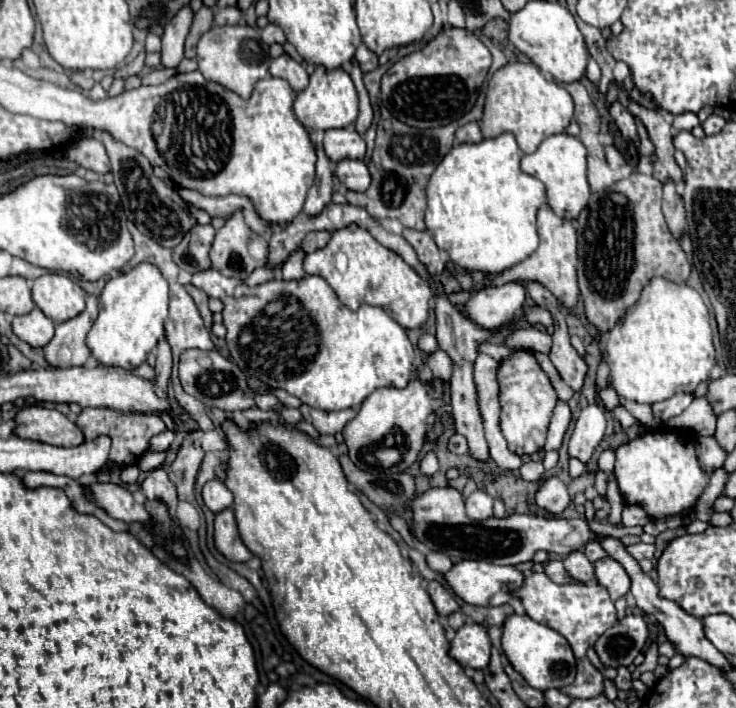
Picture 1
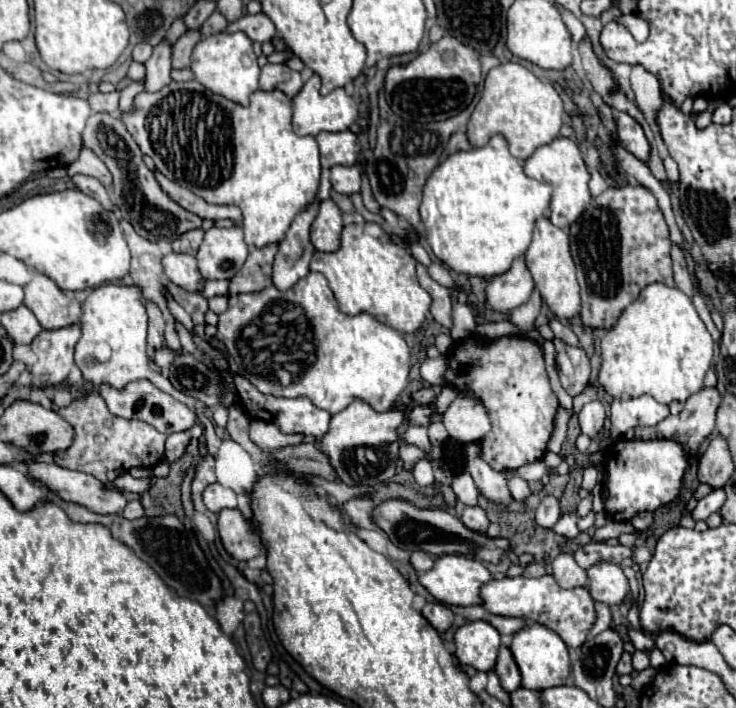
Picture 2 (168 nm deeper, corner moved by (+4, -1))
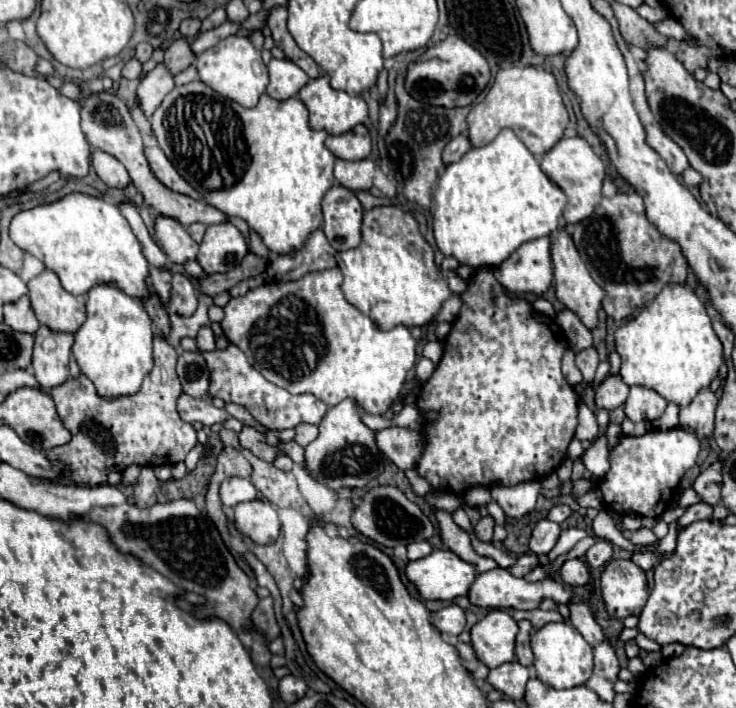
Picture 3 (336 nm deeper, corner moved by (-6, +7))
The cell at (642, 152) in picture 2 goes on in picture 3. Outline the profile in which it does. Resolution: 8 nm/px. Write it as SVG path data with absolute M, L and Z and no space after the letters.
M656 123L646 125L646 143L666 161L668 169L674 175L680 175L688 167L688 159L686 159L684 151L662 131L660 125L656 125Z

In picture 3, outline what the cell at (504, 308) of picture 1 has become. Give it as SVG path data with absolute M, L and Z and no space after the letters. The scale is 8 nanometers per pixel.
M550 237L524 243L494 269L494 277L512 295L542 295L552 283Z

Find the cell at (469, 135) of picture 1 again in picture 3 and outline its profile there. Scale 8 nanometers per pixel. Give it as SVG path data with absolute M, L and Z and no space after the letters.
M462 133L462 135L454 137L454 139L446 145L446 149L444 149L444 153L442 153L442 159L444 159L446 165L448 165L448 163L454 163L456 159L460 159L460 155L464 155L464 151L470 151L470 149L472 149L472 143L470 143L468 135Z

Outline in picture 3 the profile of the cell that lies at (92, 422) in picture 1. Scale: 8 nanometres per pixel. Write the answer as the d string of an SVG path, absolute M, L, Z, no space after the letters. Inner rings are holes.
M154 339L154 369L146 375L142 387L134 395L104 399L96 393L94 383L80 375L50 391L64 427L72 433L72 441L48 451L50 459L60 459L70 471L72 483L102 485L108 471L122 471L128 465L174 465L184 461L188 451L196 445L196 429L180 421L176 411L176 397L170 385L180 385L176 375L176 351L164 341ZM158 403L166 403L158 409ZM150 421L150 423L148 423ZM150 425L150 429L148 429Z

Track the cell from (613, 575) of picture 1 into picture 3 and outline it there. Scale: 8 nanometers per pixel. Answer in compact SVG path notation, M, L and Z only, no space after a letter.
M610 559L602 569L600 585L608 613L618 619L640 613L648 599L646 573L630 559Z

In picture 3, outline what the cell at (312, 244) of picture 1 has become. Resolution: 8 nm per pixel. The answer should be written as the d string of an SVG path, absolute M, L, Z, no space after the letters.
M336 183L324 195L322 213L324 233L336 251L346 251L360 243L362 205L350 189Z

